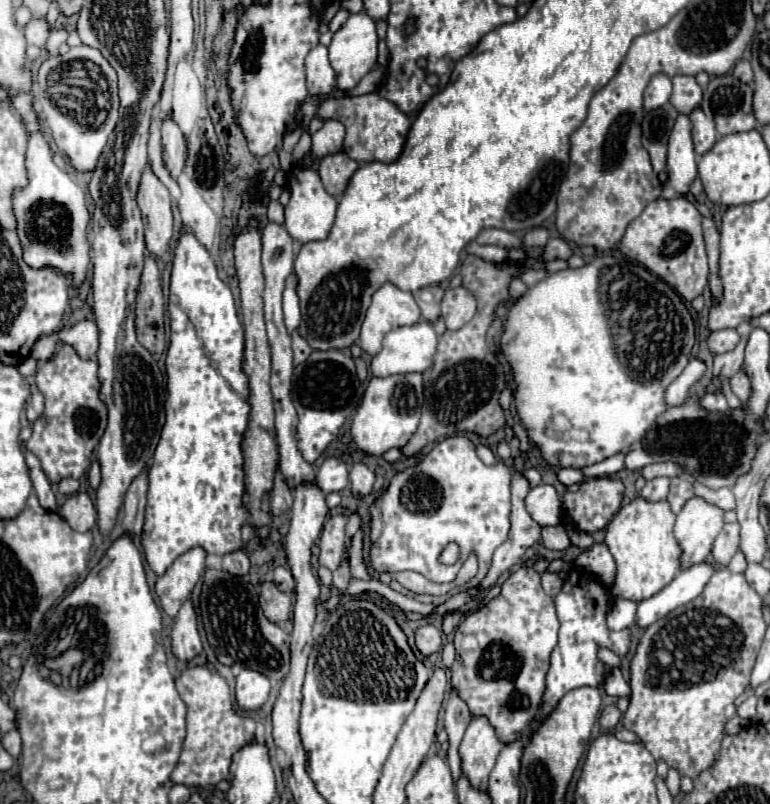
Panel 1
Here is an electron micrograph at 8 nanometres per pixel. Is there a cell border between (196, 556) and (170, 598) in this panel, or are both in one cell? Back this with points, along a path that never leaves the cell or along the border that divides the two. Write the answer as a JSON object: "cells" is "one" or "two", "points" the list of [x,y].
{"cells":"one","points":[[187,571],[174,578]]}

